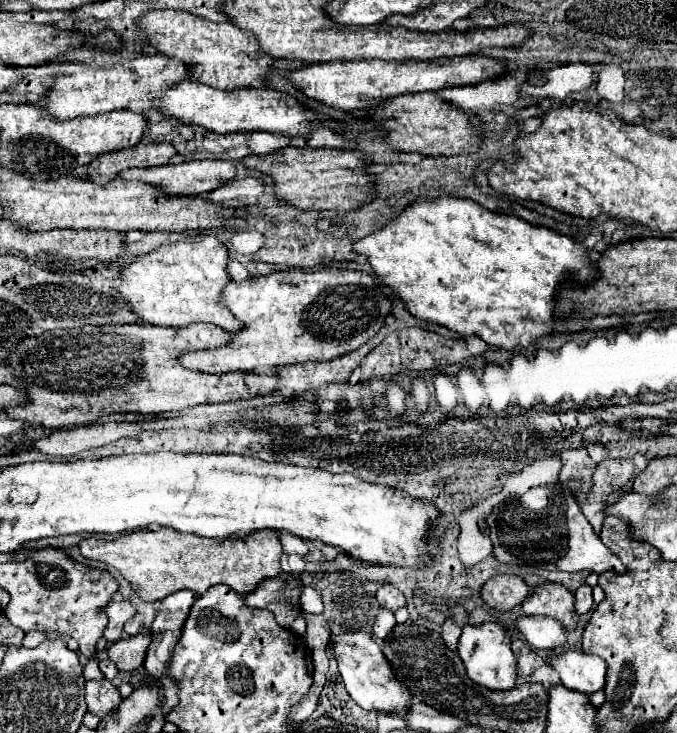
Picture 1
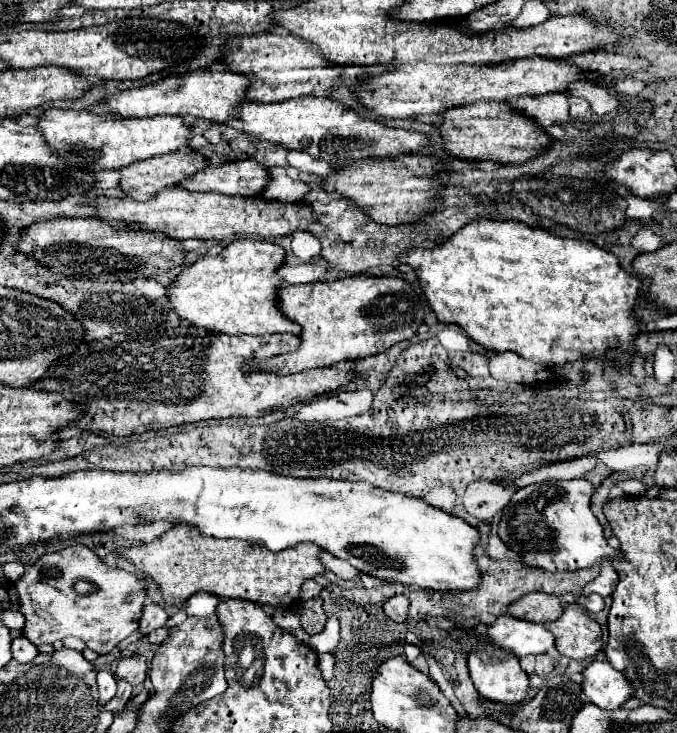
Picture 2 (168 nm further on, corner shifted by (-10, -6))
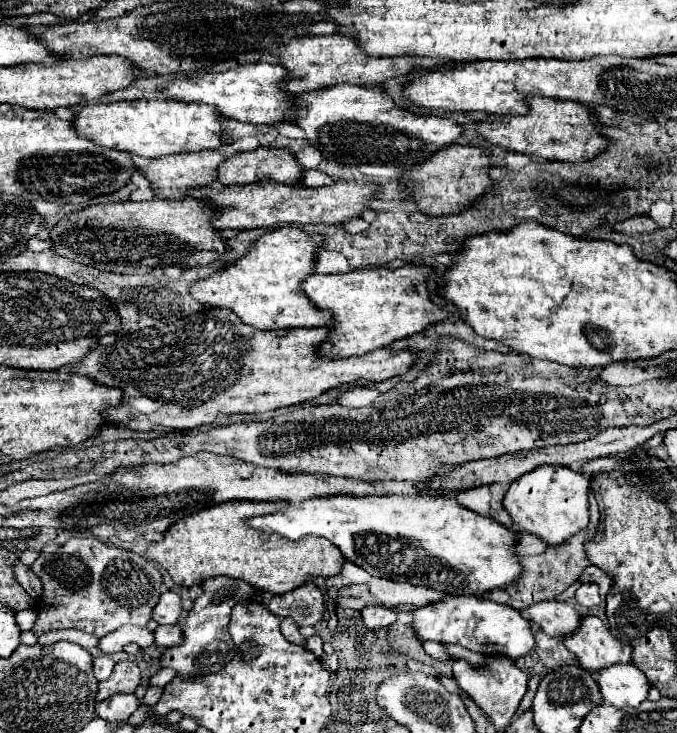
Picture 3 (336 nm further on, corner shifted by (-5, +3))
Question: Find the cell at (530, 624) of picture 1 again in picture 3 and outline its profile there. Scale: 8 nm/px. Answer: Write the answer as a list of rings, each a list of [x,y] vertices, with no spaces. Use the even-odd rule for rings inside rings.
[[[443,597],[437,603],[419,607],[413,611],[413,627],[421,641],[445,641],[463,645],[475,653],[493,655],[503,653],[511,659],[527,655],[535,647],[531,623],[513,607],[493,603],[493,601],[479,601],[475,597]]]

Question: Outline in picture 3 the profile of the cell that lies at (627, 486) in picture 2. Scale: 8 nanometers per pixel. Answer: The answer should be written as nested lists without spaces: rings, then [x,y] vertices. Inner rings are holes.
[[[543,465],[511,483],[503,499],[503,509],[519,531],[543,539],[549,547],[557,547],[589,525],[589,483],[591,475],[587,473],[575,473],[563,465]]]

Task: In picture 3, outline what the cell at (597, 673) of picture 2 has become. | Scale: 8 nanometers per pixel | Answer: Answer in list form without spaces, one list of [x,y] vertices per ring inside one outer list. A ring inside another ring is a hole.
[[[615,663],[597,673],[597,685],[605,705],[637,707],[647,699],[649,681],[633,663]]]

